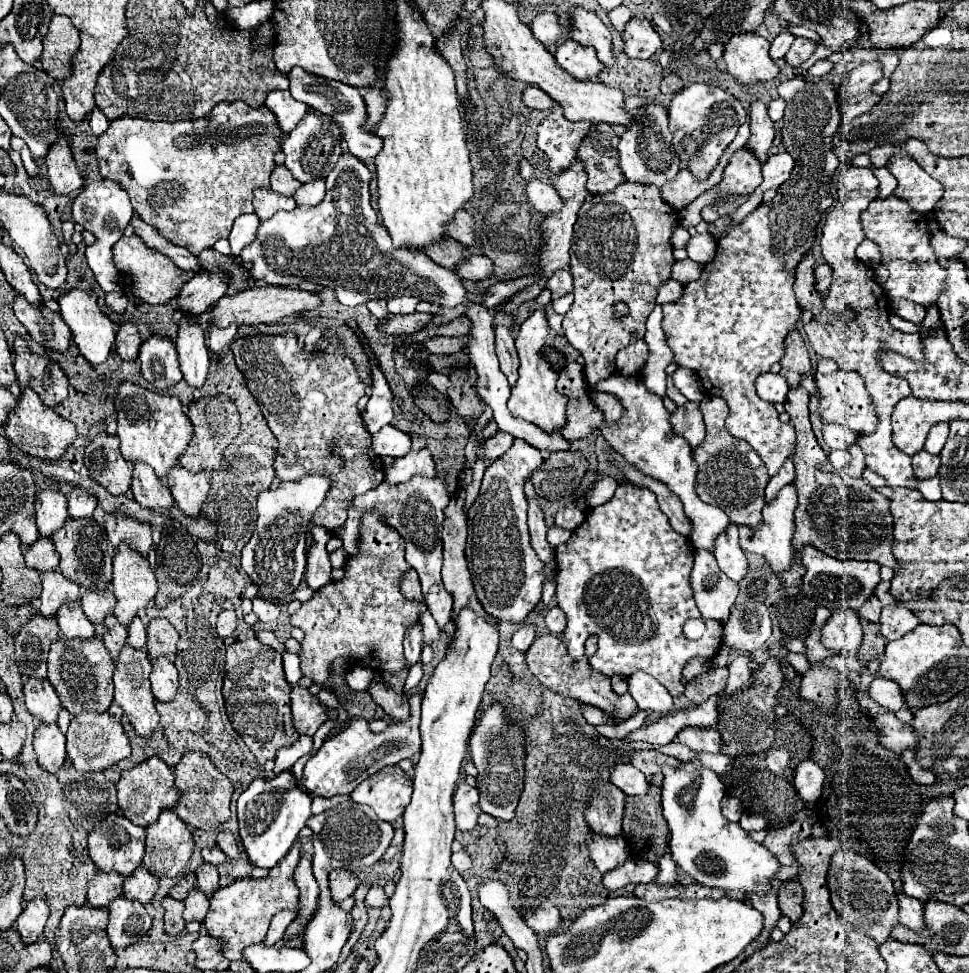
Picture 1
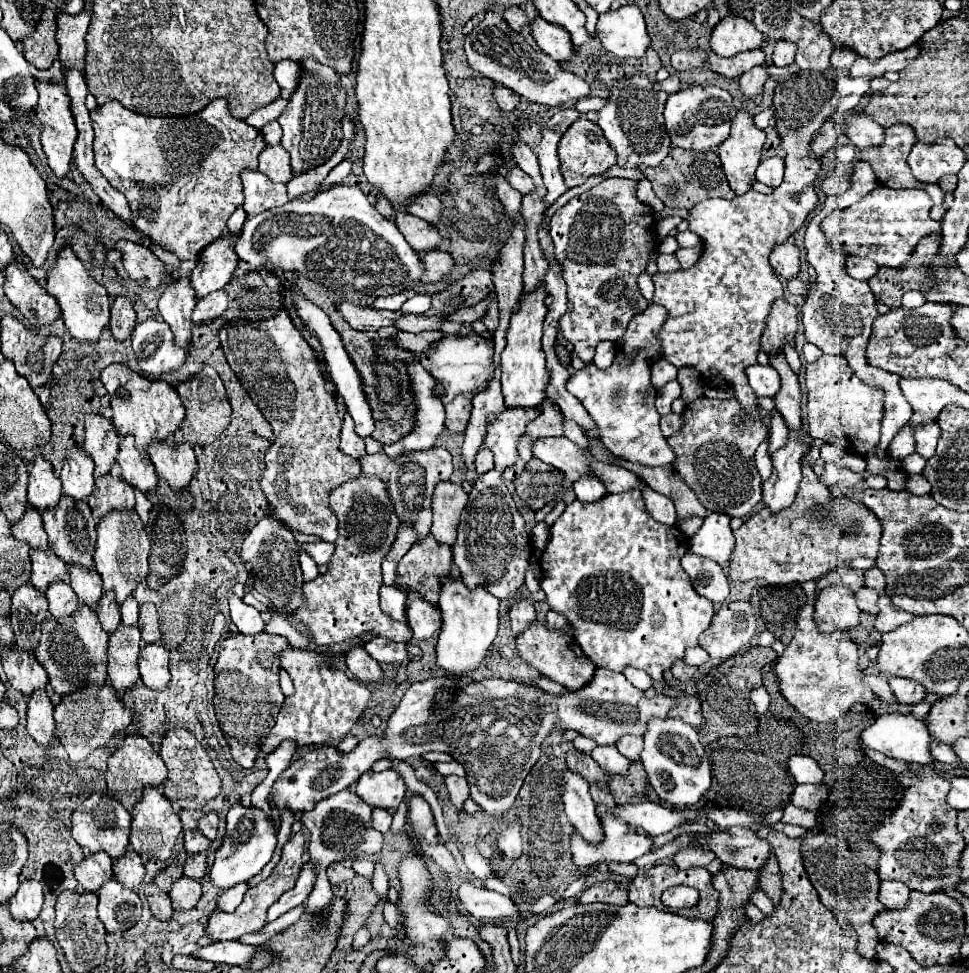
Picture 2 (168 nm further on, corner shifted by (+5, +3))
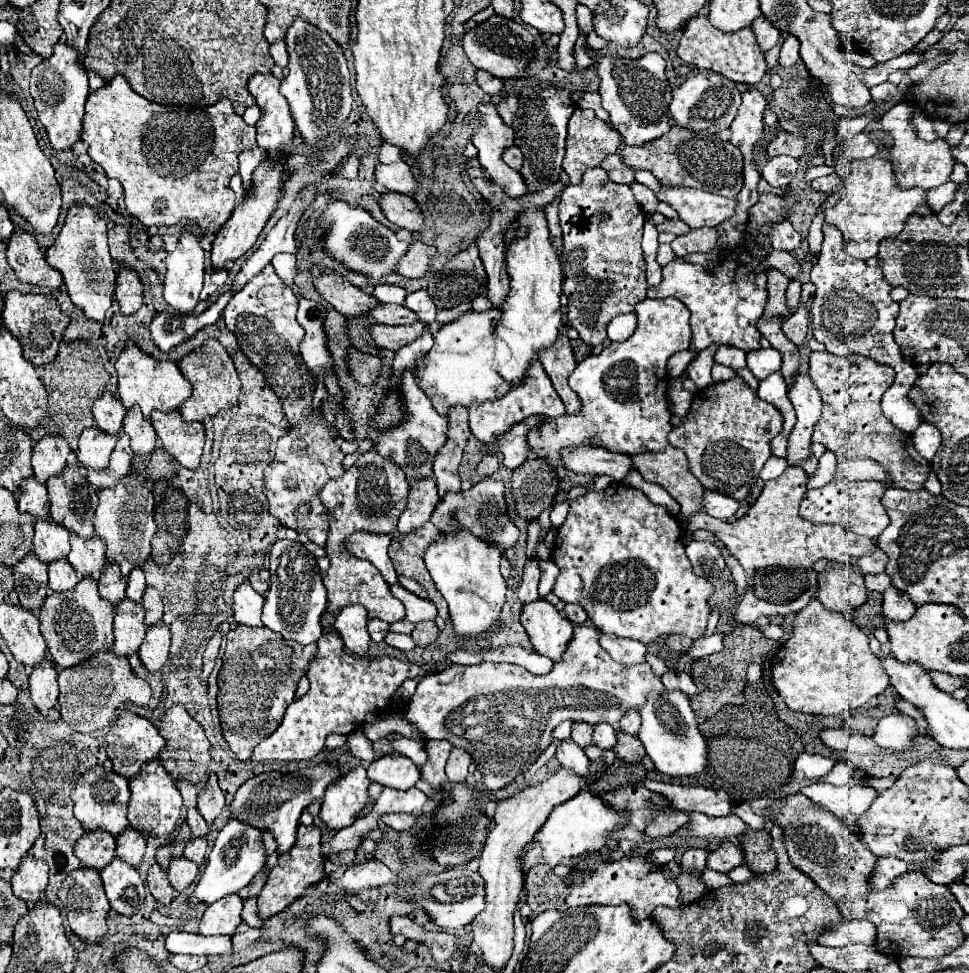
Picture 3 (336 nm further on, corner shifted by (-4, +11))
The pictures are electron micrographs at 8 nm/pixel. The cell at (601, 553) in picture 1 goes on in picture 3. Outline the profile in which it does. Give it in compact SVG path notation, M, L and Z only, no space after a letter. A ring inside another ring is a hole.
M613 481L603 491L589 491L571 503L565 523L557 529L551 559L561 569L561 573L553 593L565 603L581 605L595 627L603 633L637 639L645 645L653 643L661 635L671 633L699 639L707 627L713 585L693 573L689 559L685 557L681 533L683 529L677 517L665 507L651 503L641 489Z

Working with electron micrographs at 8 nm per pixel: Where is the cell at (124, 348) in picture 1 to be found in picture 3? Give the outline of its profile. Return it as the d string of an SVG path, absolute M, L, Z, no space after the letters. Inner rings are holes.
M125 263L117 265L117 285L115 285L115 297L121 305L123 315L135 313L143 305L143 283L135 269L131 269Z

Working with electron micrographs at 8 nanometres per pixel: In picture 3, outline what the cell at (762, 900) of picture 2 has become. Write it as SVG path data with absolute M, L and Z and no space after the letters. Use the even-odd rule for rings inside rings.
M739 865L739 867L731 869L731 873L727 873L727 877L735 883L741 883L741 881L753 879L753 871L749 871L749 867L745 867L745 865Z

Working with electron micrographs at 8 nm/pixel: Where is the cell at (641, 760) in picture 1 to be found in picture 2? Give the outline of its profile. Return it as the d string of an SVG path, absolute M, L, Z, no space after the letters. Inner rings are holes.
M628 735L628 737L622 737L622 739L616 743L616 747L618 747L618 751L620 751L626 759L630 759L630 761L640 761L640 749L642 749L644 745L642 745L642 737L632 737L632 735Z

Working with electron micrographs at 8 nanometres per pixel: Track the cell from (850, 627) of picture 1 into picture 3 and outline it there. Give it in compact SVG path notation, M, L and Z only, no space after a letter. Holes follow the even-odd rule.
M829 563L819 573L817 599L825 609L841 613L849 613L861 607L867 599L863 573L857 569L857 565Z

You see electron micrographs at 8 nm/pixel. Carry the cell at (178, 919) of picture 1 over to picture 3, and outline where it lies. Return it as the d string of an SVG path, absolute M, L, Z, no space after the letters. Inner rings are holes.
M153 863L147 871L147 887L151 889L151 895L163 903L163 905L169 905L173 901L173 887L169 885L169 879L167 879L167 873L157 865Z

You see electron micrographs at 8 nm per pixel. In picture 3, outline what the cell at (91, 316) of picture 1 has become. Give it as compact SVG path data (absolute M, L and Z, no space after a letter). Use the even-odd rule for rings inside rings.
M87 203L69 205L65 223L53 245L47 249L45 261L61 271L71 301L85 313L85 317L101 323L105 319L105 311L113 303L115 269L107 247L107 225L95 207Z

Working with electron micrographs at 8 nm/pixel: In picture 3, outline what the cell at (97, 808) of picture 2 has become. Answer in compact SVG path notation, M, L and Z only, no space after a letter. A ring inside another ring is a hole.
M95 765L87 769L77 785L71 789L71 799L75 803L75 817L81 821L85 829L105 829L111 835L119 835L127 823L127 801L129 801L129 785L127 779L121 777L119 773L105 769L101 765Z

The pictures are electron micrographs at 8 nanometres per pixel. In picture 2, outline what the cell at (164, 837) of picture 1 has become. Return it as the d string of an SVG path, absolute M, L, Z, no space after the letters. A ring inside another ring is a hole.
M150 787L144 791L140 805L132 811L132 833L130 833L130 845L132 849L142 857L142 861L150 859L160 859L168 861L172 857L174 845L178 843L178 837L182 833L182 823L178 813L172 809L172 805L166 801L162 789Z

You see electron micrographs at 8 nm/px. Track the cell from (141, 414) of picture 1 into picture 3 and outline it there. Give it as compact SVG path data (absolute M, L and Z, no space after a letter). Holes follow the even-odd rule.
M129 341L119 355L115 363L117 375L119 375L119 399L129 409L135 403L141 407L143 417L151 419L151 411L173 411L179 409L179 405L189 397L191 383L181 375L177 363L173 361L157 361L143 349L139 349L133 341Z

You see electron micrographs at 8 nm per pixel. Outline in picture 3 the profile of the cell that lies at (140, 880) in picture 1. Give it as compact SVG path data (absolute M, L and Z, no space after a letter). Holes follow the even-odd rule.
M127 827L123 833L119 833L115 837L117 841L117 857L123 859L125 863L137 867L143 861L145 855L145 837L141 837L141 833L137 833L133 827Z

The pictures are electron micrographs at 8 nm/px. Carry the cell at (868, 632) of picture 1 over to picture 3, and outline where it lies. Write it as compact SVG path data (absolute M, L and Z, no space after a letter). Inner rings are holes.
M869 593L865 605L861 605L859 609L853 609L851 615L855 619L855 623L867 631L883 627L883 613L881 613L881 603L883 597L881 593Z

